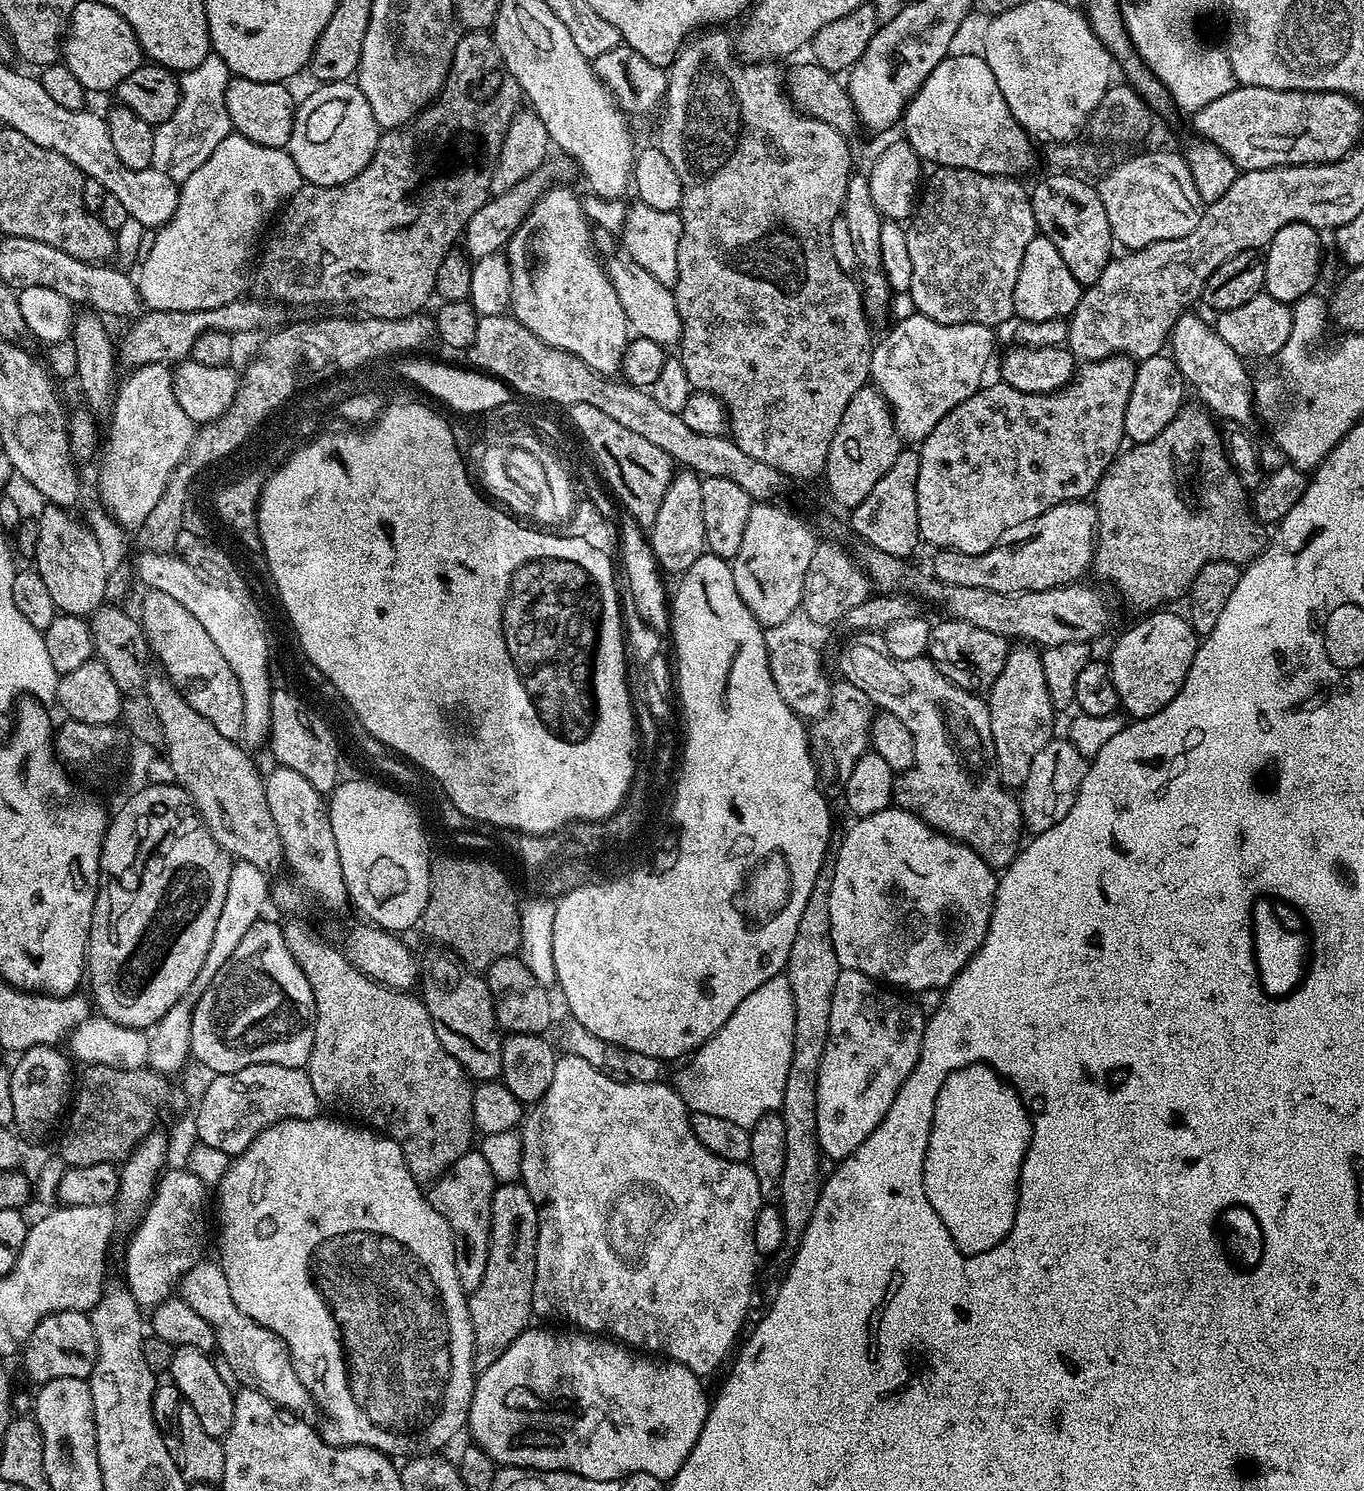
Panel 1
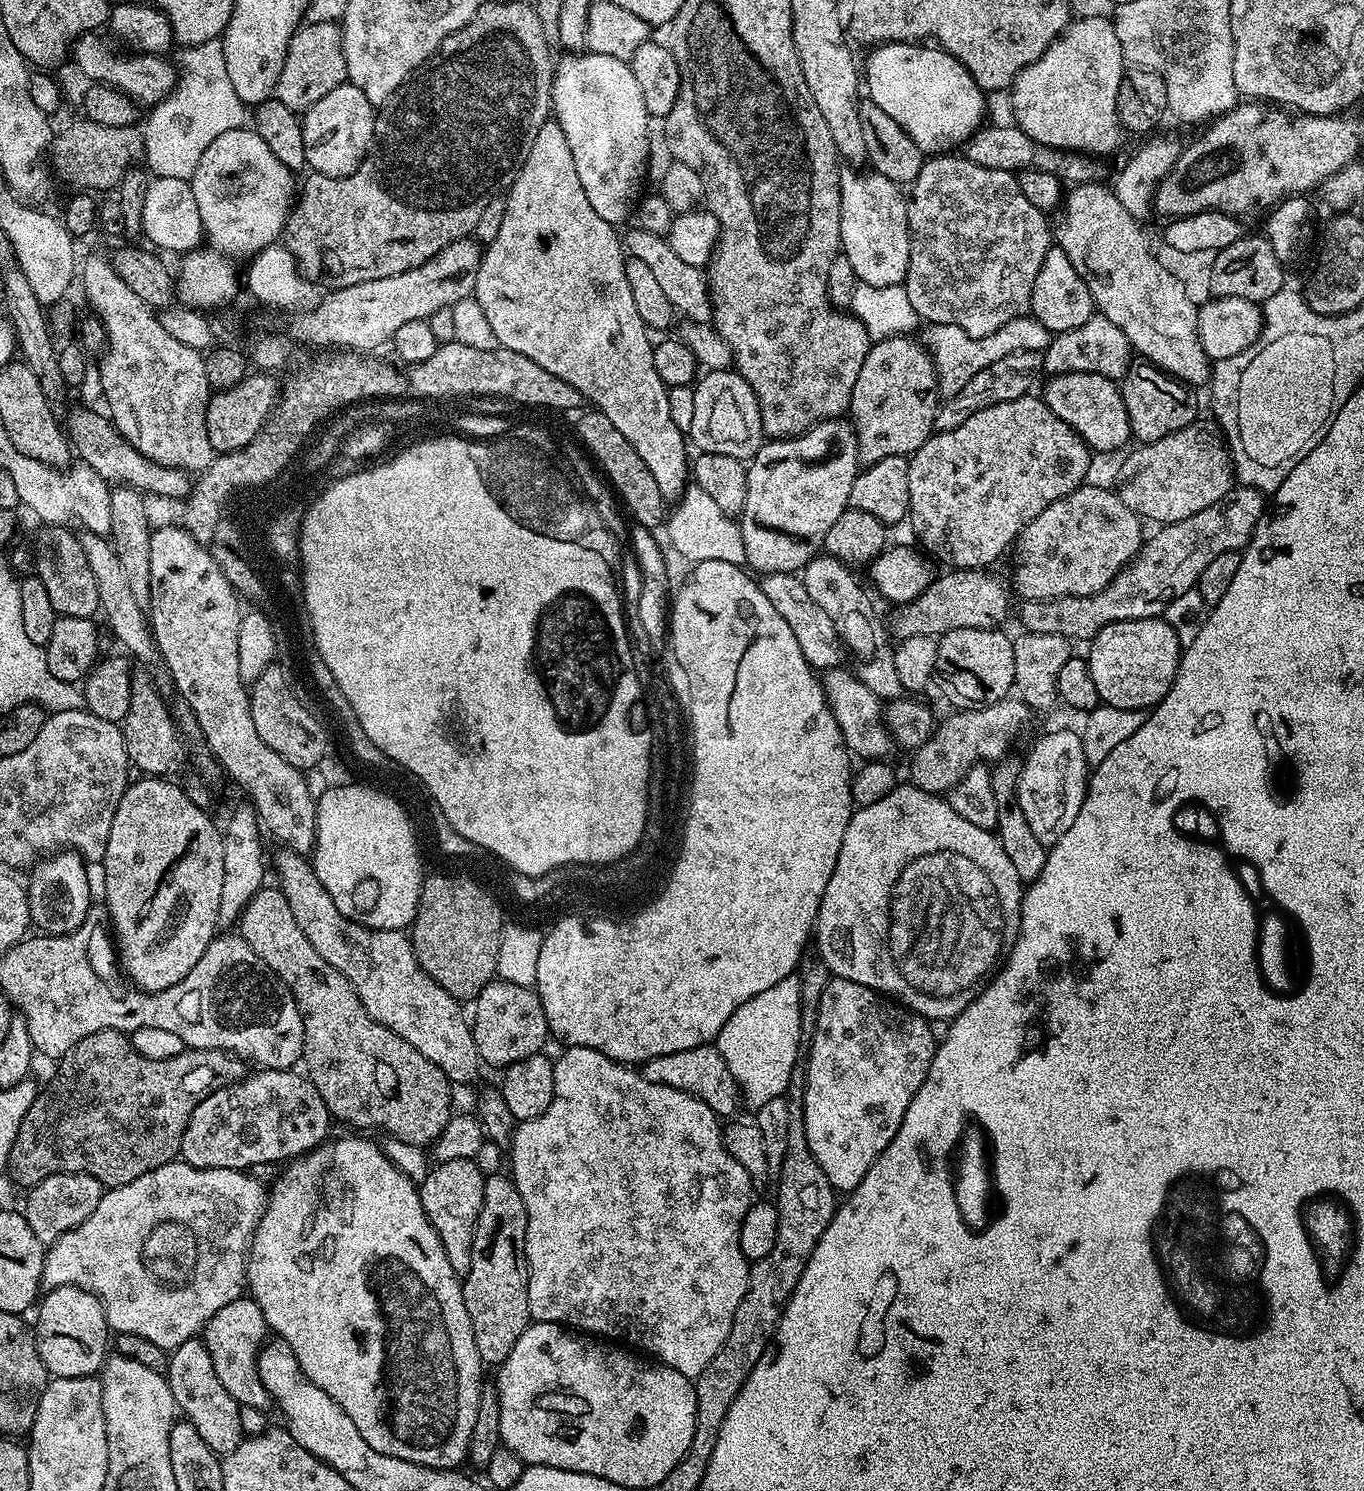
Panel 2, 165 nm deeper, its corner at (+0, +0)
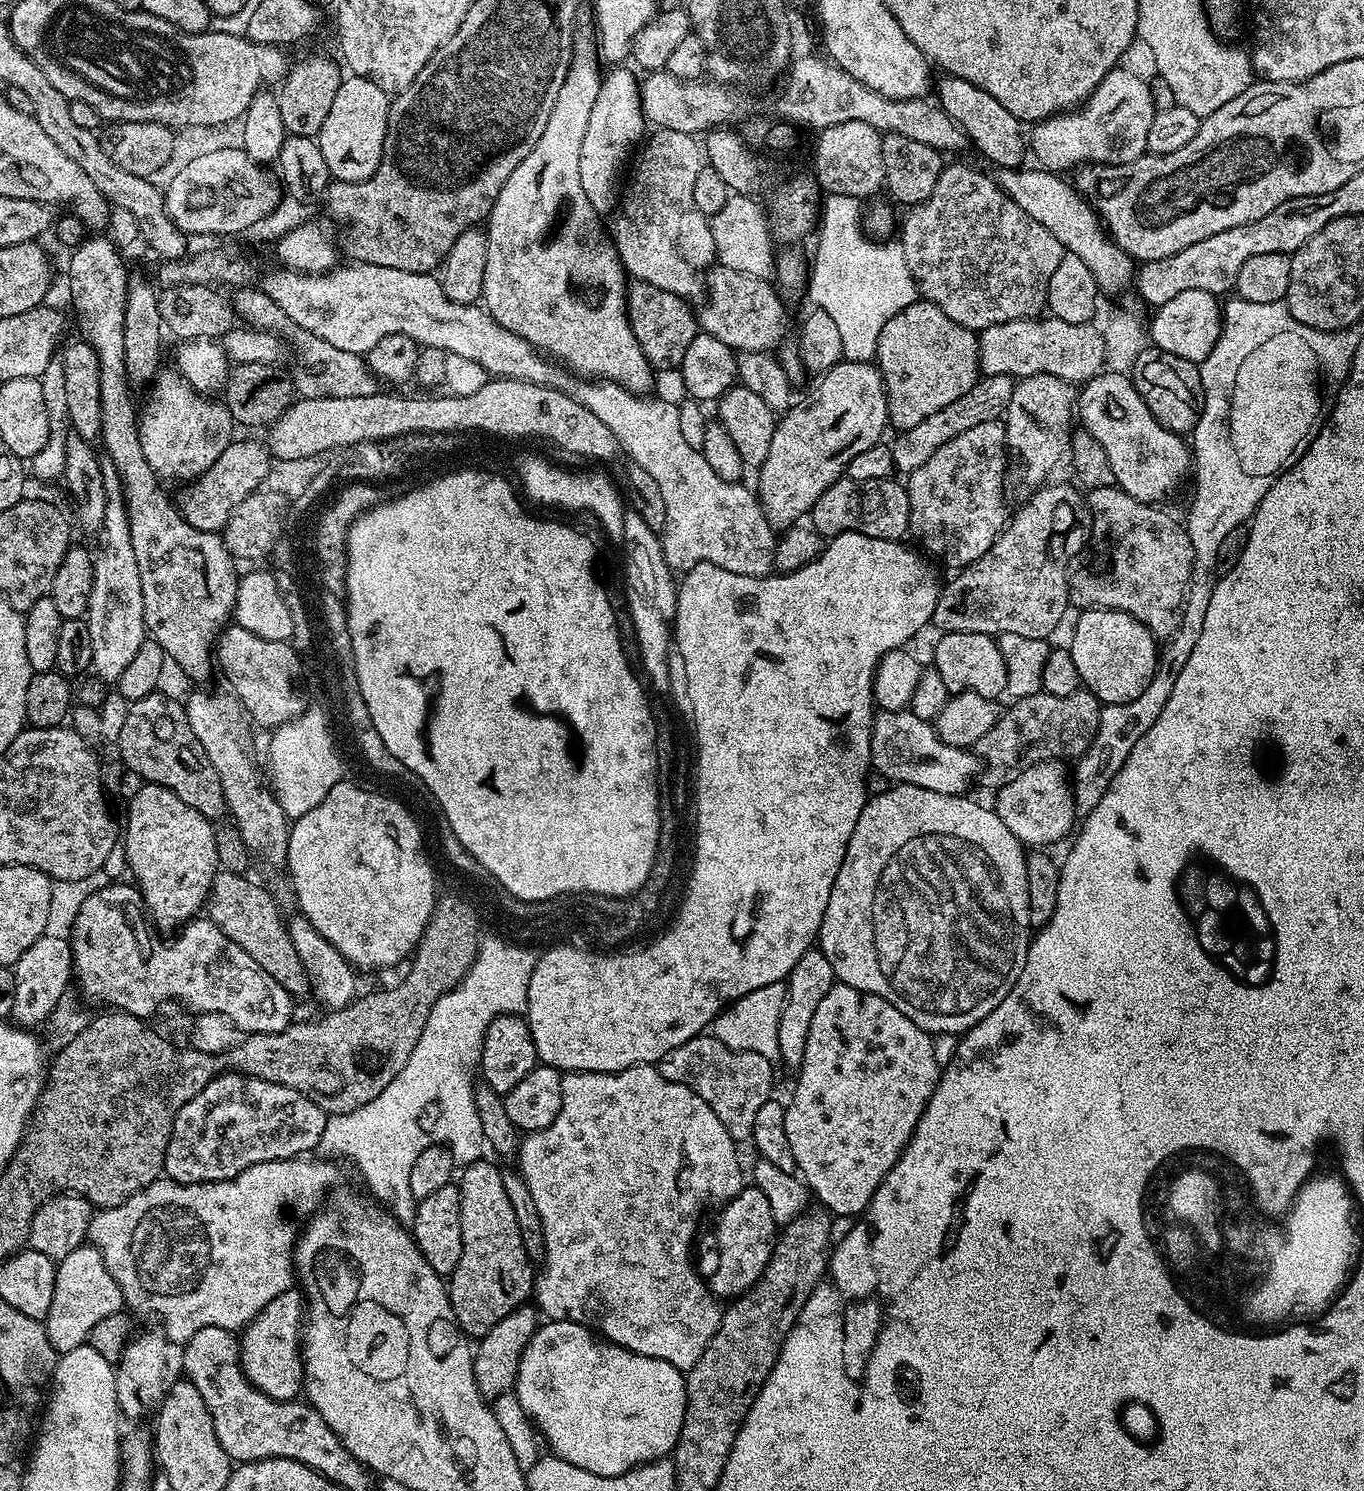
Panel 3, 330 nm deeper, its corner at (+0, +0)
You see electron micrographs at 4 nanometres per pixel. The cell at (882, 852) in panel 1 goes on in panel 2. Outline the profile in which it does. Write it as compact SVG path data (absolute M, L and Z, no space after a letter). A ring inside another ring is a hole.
M904 782L890 790L890 794L886 794L886 798L881 798L879 802L870 802L870 806L857 807L853 811L846 826L846 838L842 838L842 850L838 850L838 862L834 862L834 874L830 874L830 882L826 882L826 894L822 894L822 902L816 915L814 948L816 944L820 951L817 952L819 959L823 960L833 977L858 982L876 992L883 992L885 996L912 1009L927 1021L951 1022L976 999L978 989L1001 967L1002 961L1020 937L1021 899L1022 882L1018 878L1018 870L1014 870L1006 850L1002 850L1002 842L995 831L974 826L974 822L966 822L966 818L962 818L958 810L951 808L943 795L927 792L914 787L910 782Z

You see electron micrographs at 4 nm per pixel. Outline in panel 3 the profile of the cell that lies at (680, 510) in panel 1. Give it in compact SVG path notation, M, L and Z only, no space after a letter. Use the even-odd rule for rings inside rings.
M577 23L572 38L572 60L568 63L562 90L558 90L554 110L550 110L550 122L546 122L546 130L542 130L542 138L538 138L534 150L530 150L514 174L506 178L506 186L502 186L488 216L489 253L486 255L482 304L499 324L506 326L506 330L518 334L541 353L551 354L569 369L577 368L588 375L585 377L613 380L632 392L648 394L653 391L654 369L646 354L642 354L642 346L638 346L634 330L630 330L629 281L615 247L609 241L607 244L603 234L596 229L598 213L582 190L579 173L583 139L602 81L602 61L593 36L591 23Z

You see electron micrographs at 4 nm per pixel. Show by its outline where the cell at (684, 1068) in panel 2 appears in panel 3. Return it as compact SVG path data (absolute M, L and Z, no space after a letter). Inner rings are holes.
M701 1034L690 1038L658 1061L662 1078L678 1082L694 1090L718 1114L722 1126L737 1142L748 1142L752 1139L754 1118L762 1102L773 1095L772 1067L773 1061L767 1060L757 1052L742 1052L728 1048L721 1040L711 1034Z

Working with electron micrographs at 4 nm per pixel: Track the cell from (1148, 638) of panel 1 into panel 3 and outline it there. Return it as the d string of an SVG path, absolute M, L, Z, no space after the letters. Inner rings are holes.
M1109 608L1081 611L1072 632L1070 651L1078 666L1081 685L1097 697L1101 705L1130 702L1146 690L1158 663L1158 640L1138 618Z

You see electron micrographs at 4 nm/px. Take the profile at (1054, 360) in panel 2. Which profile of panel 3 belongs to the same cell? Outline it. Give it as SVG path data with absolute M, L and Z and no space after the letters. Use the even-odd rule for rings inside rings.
M1034 374L1033 376L1022 376L1015 381L1013 393L1009 405L1006 406L1002 415L1004 425L1004 439L1006 447L1014 460L1014 472L1024 484L1040 486L1049 479L1048 476L1060 464L1060 459L1065 459L1070 448L1070 437L1074 432L1074 409L1078 404L1077 385L1071 384L1069 380L1054 378L1054 374Z

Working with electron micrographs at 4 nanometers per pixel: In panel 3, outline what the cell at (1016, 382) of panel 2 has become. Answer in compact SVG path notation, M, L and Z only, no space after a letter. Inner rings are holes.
M990 375L981 377L976 384L962 394L955 402L950 402L937 413L927 415L918 425L905 429L895 442L891 443L892 457L895 462L895 469L903 474L910 474L926 462L930 455L934 454L938 447L950 442L950 438L957 437L965 430L978 426L981 422L999 419L1009 405L1013 393L1015 379L1008 375Z

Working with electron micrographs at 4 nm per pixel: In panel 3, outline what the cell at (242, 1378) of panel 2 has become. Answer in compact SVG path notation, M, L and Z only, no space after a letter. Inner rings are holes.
M290 1287L266 1306L239 1333L240 1369L262 1394L275 1400L295 1400L304 1387L302 1325L306 1320L306 1301L295 1287Z

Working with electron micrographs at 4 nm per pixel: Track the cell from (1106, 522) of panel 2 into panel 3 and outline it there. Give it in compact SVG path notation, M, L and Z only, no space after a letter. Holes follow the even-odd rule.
M1121 488L1094 489L1086 496L1089 513L1094 521L1095 531L1104 532L1108 548L1112 551L1112 569L1109 572L1086 572L1071 577L1068 598L1073 609L1109 608L1125 612L1142 622L1157 638L1174 634L1184 612L1184 597L1188 595L1188 583L1192 580L1194 546L1190 546L1187 527L1176 524L1172 516L1163 512L1163 507L1143 504L1138 498L1130 498Z

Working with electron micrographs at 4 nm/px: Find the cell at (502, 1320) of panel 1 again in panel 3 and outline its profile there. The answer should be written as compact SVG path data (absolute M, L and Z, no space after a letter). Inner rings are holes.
M481 1158L472 1164L463 1165L461 1172L464 1173L461 1176L459 1173L458 1187L462 1202L462 1258L458 1258L458 1266L454 1266L446 1287L458 1326L465 1336L479 1338L494 1330L494 1326L498 1326L506 1314L529 1303L534 1292L534 1264L526 1254L526 1246L522 1246L518 1218L514 1218L510 1198L502 1187L501 1169L495 1168L488 1158Z

